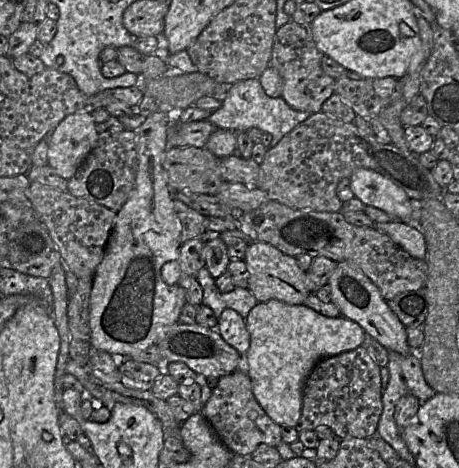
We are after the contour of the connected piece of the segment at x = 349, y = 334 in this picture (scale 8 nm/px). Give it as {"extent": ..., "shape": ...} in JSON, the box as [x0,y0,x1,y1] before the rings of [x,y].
{"extent":[243,299,366,427],"shape":[[[276,299],[258,302],[245,319],[250,346],[243,365],[253,394],[278,425],[294,427],[302,411],[303,390],[314,366],[322,359],[352,351],[364,345],[366,333],[356,322],[340,315],[326,317],[303,304],[289,305]]]}

